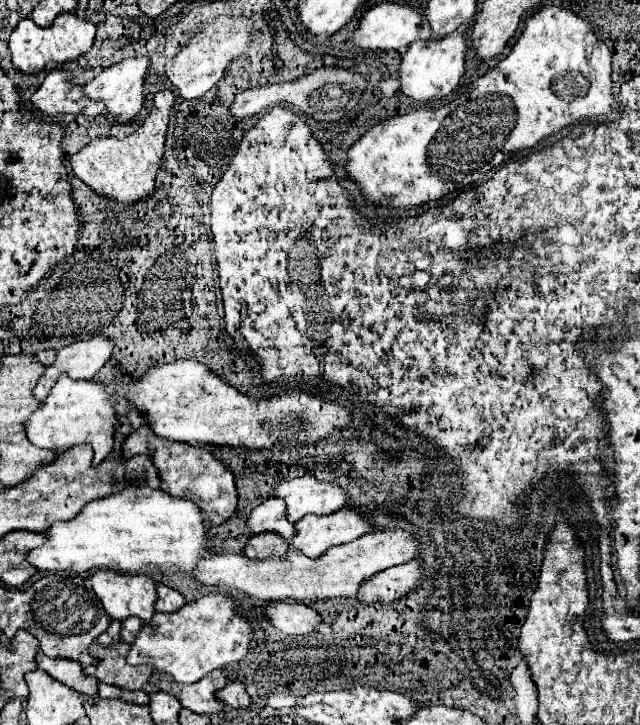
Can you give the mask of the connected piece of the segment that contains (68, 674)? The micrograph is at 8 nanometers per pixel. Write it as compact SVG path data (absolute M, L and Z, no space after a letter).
M40 654L40 668L46 670L52 678L60 680L62 684L82 692L82 694L90 694L94 698L96 696L96 686L98 686L98 680L94 676L88 676L84 674L84 668L78 664L78 662L72 662L72 660L52 660L48 658L46 654Z

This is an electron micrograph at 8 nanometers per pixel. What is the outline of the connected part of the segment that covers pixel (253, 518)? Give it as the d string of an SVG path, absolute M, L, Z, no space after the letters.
M278 496L268 498L266 502L262 502L252 510L248 518L248 530L250 534L272 530L284 536L286 540L296 536L296 526L286 518L286 504Z

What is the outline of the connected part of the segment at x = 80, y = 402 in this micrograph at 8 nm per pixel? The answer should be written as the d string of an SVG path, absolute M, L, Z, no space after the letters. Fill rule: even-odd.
M62 374L54 384L50 396L42 402L42 408L32 414L26 422L28 440L38 448L50 448L56 452L68 450L76 444L92 444L94 448L94 466L100 464L114 450L114 434L118 428L116 408L106 392L104 384L98 380L72 380L68 374Z

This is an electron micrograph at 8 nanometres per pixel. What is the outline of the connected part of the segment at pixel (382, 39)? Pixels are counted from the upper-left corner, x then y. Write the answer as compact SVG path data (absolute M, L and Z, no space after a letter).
M378 2L362 16L360 26L354 34L354 44L358 44L362 50L368 50L368 52L398 50L398 48L408 46L414 40L428 40L430 36L432 36L432 28L420 8L408 6L408 4Z

